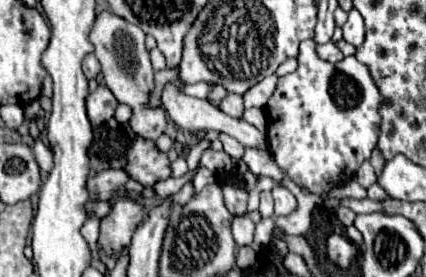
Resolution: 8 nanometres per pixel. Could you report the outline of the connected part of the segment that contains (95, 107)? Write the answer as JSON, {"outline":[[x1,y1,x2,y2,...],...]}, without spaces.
{"outline":[[100,84,94,92,90,92,90,96,86,98,86,110,88,110,88,118,94,126,100,126,104,122,108,122,114,116,114,110,118,108,118,100,114,98,114,94,110,92,110,88,106,88,104,84]]}

